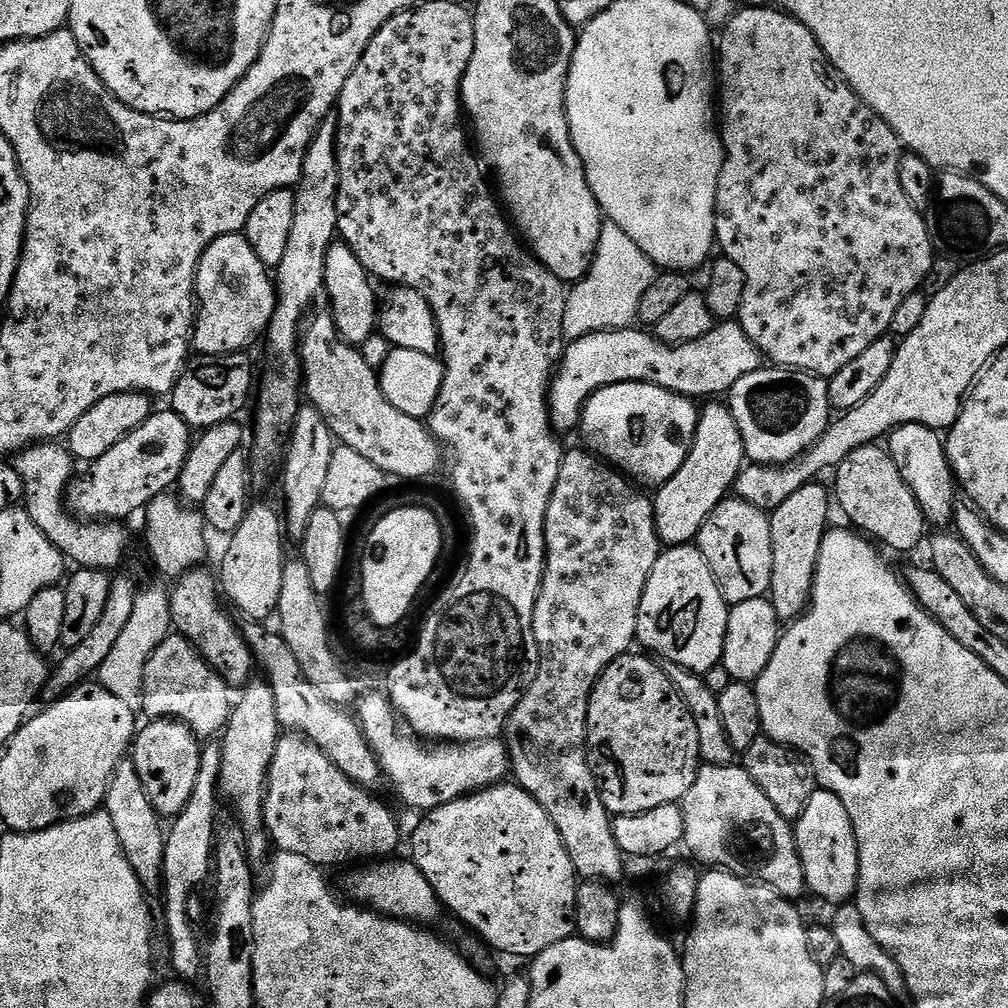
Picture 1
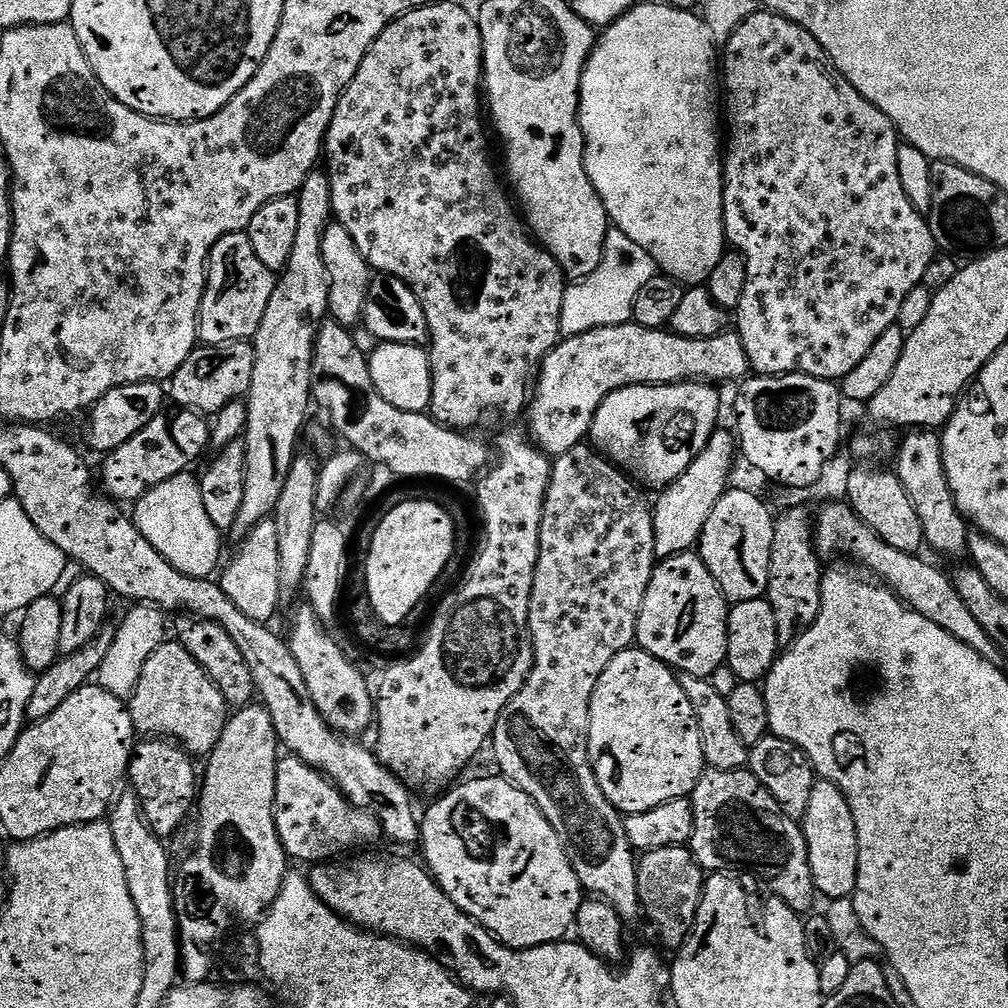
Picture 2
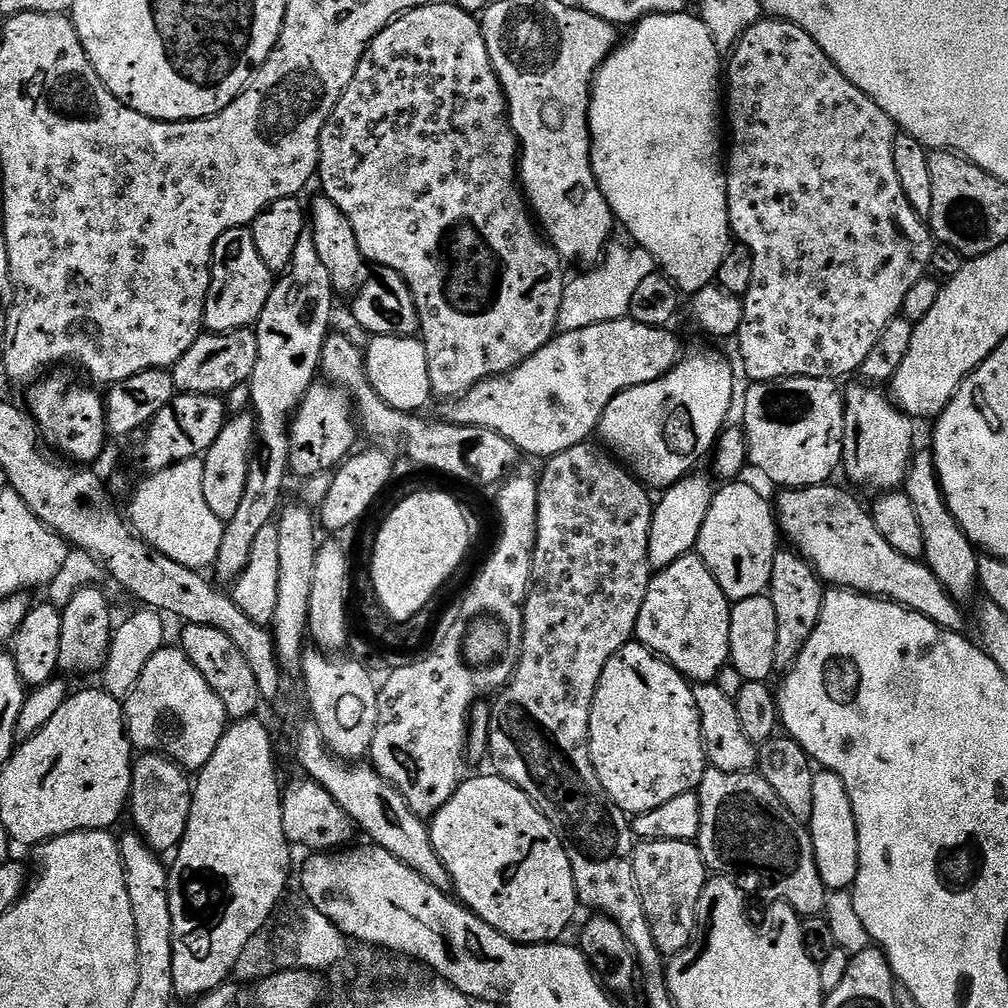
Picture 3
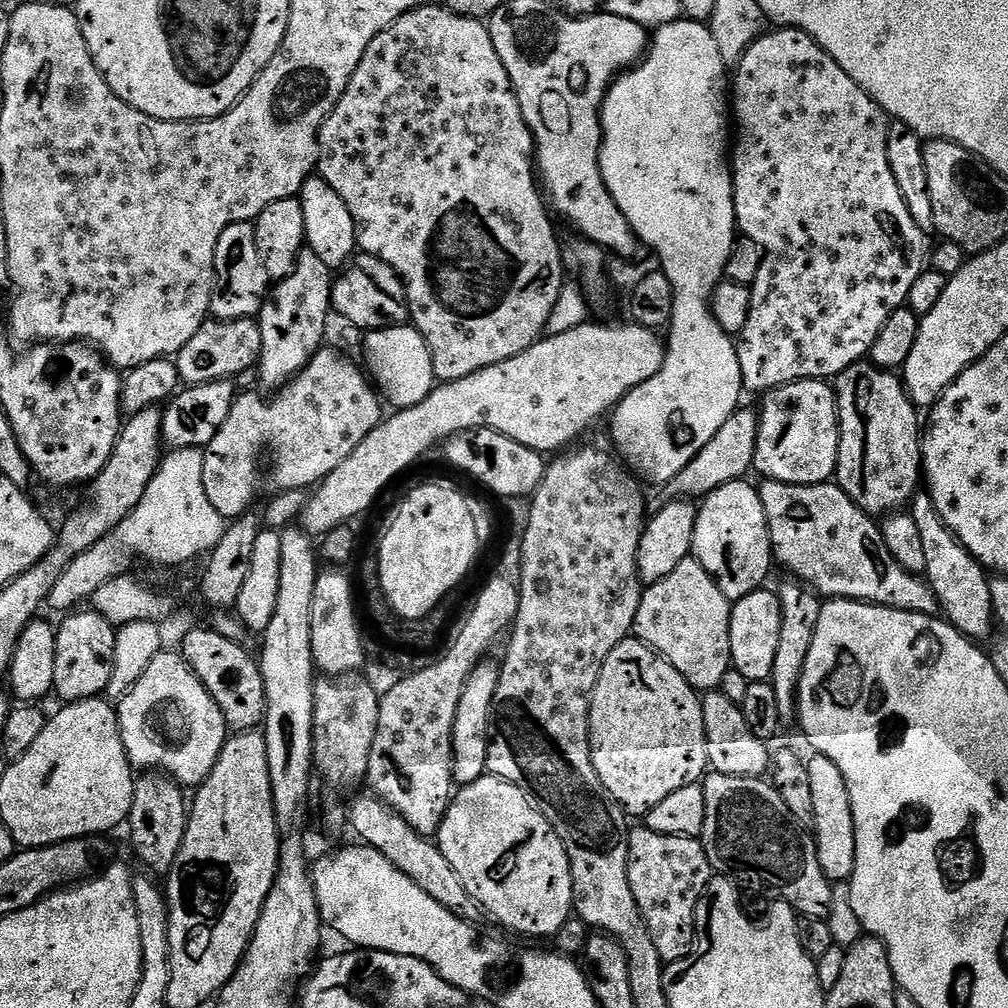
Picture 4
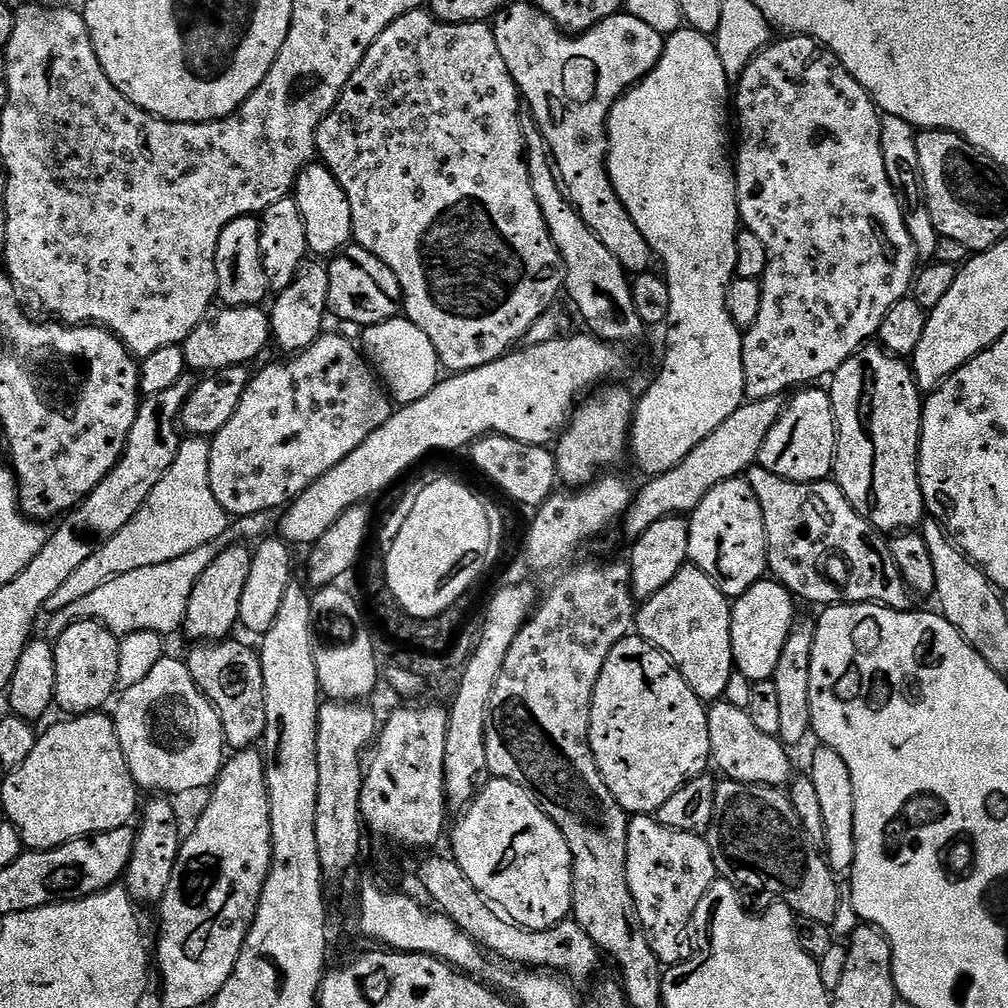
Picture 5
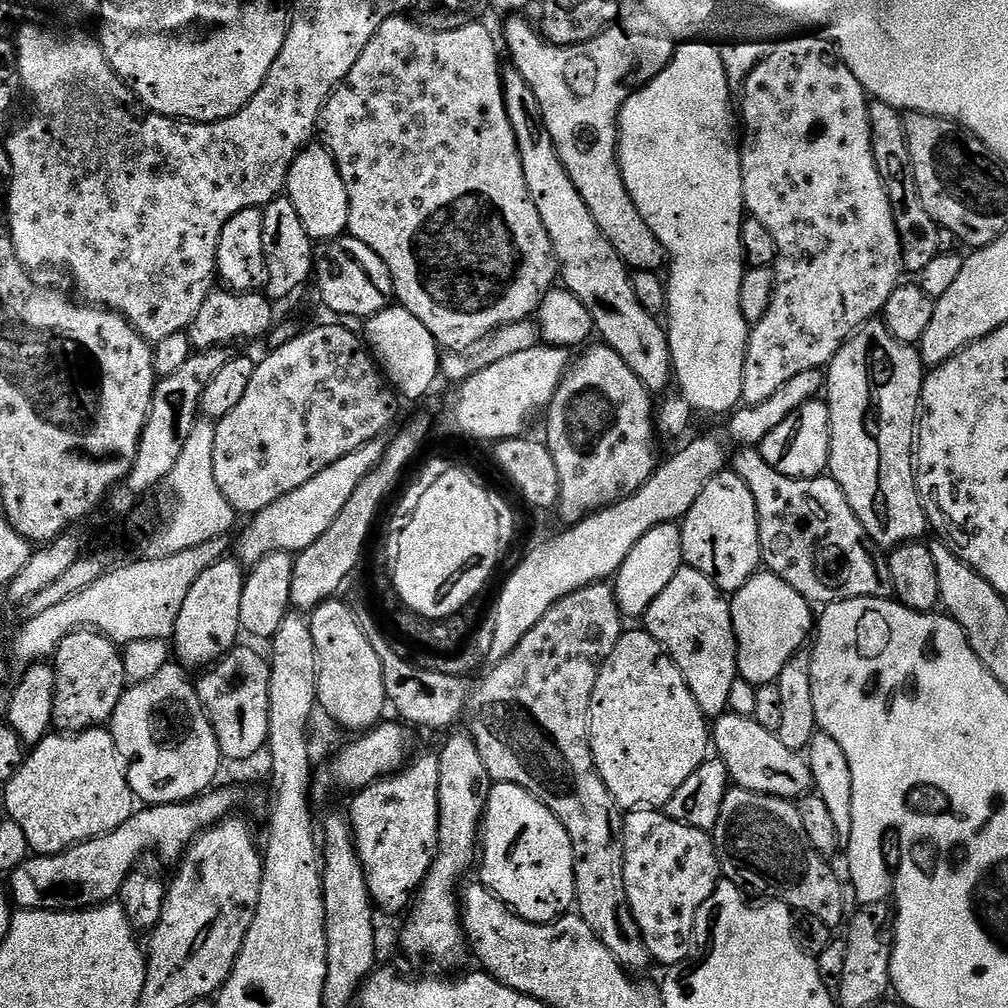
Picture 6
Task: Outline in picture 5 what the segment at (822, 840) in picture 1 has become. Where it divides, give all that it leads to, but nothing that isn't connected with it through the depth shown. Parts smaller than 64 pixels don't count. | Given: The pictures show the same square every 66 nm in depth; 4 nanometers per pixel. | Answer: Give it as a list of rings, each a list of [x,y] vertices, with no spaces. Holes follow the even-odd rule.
[[[816,746],[812,752],[810,775],[814,782],[814,790],[818,794],[818,802],[822,805],[823,855],[833,873],[847,873],[854,862],[856,849],[854,846],[854,782],[850,778],[850,766],[842,762],[842,754],[838,754],[838,750]]]

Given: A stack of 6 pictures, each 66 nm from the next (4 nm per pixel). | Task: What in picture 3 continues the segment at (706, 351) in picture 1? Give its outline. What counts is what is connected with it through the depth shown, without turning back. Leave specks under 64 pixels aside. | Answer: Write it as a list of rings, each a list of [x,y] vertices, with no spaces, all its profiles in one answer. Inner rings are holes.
[[[631,318],[598,322],[582,330],[560,332],[546,346],[542,346],[542,350],[526,358],[526,362],[505,376],[492,376],[475,384],[465,396],[457,396],[450,404],[450,420],[454,424],[473,424],[494,430],[519,448],[525,457],[557,456],[570,450],[570,446],[585,443],[591,437],[588,435],[599,429],[602,414],[615,396],[634,386],[662,378],[681,359],[680,340],[672,330],[646,326]]]

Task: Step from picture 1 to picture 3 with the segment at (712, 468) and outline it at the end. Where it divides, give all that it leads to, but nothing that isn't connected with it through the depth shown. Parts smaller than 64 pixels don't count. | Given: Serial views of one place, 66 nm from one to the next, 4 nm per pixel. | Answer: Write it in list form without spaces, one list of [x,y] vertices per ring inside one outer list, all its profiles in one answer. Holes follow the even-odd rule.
[[[689,474],[670,488],[663,489],[661,500],[655,501],[650,526],[650,546],[648,557],[654,570],[662,570],[678,558],[689,555],[695,549],[702,522],[706,522],[706,514],[710,510],[710,502],[714,495],[714,484],[704,476]]]

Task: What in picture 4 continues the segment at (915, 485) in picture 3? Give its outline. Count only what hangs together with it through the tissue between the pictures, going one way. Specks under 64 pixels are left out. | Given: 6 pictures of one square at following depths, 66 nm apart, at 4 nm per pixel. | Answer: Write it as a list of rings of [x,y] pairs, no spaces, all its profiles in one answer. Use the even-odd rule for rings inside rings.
[[[917,491],[912,497],[910,514],[918,525],[926,553],[926,570],[923,575],[938,598],[943,619],[973,642],[985,642],[988,639],[991,641],[994,613],[990,576],[984,565],[978,563],[970,550],[966,550],[966,546],[962,546],[962,542],[944,525],[938,510],[934,510],[934,502],[928,497],[927,491]]]

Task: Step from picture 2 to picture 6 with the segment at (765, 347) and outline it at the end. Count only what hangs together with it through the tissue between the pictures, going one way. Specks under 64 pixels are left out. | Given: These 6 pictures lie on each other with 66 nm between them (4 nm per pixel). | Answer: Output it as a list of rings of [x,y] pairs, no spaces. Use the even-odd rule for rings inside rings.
[[[796,34],[793,40],[784,40],[780,45],[773,47],[764,60],[758,62],[753,72],[746,78],[742,95],[744,101],[738,108],[744,111],[744,128],[742,124],[742,143],[740,146],[740,169],[742,170],[742,194],[747,215],[751,219],[762,222],[770,232],[776,243],[776,262],[772,265],[772,293],[770,306],[766,314],[757,324],[751,325],[746,346],[746,362],[742,370],[741,401],[745,405],[761,404],[766,402],[781,386],[786,386],[794,374],[802,374],[806,370],[824,370],[828,364],[842,350],[842,346],[859,330],[863,324],[877,319],[886,306],[886,298],[894,294],[894,290],[902,282],[905,275],[904,259],[900,235],[894,222],[894,214],[890,206],[888,191],[884,189],[884,180],[874,158],[872,145],[872,119],[868,113],[870,97],[864,91],[858,78],[844,65],[844,61],[837,58],[830,51],[830,44],[820,34]]]

